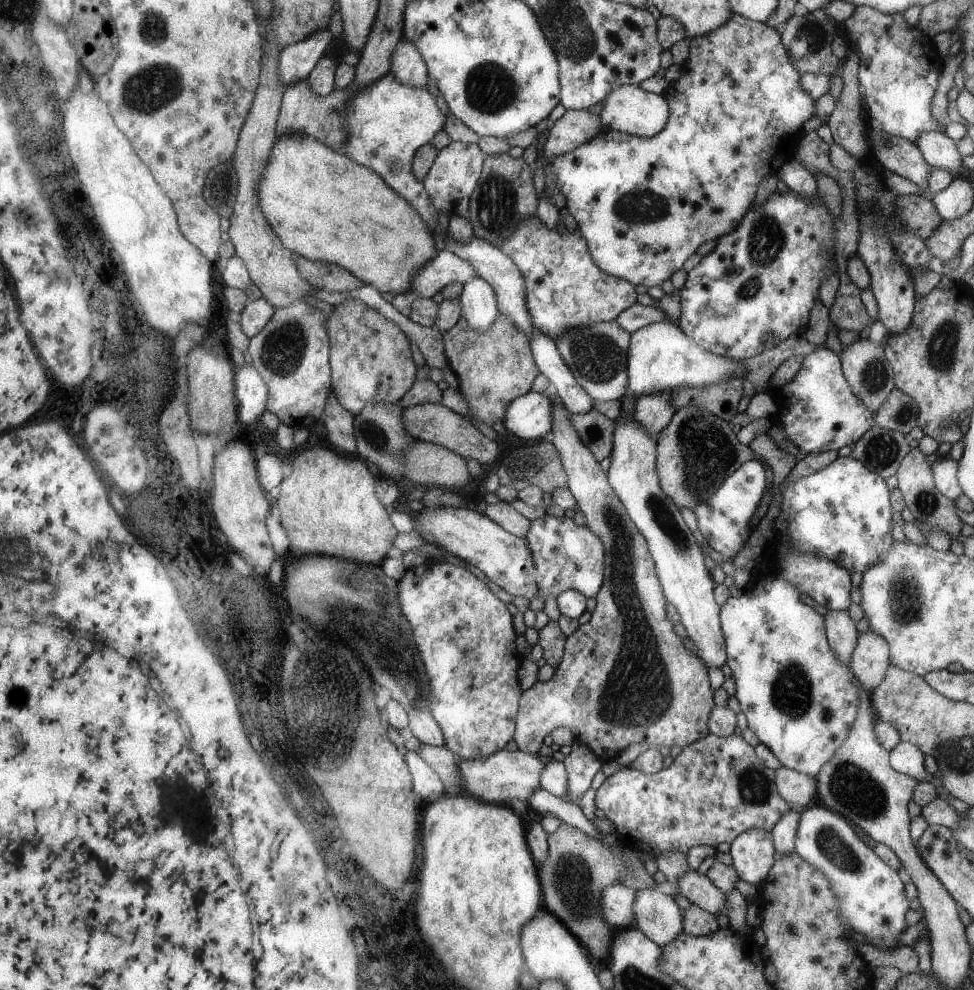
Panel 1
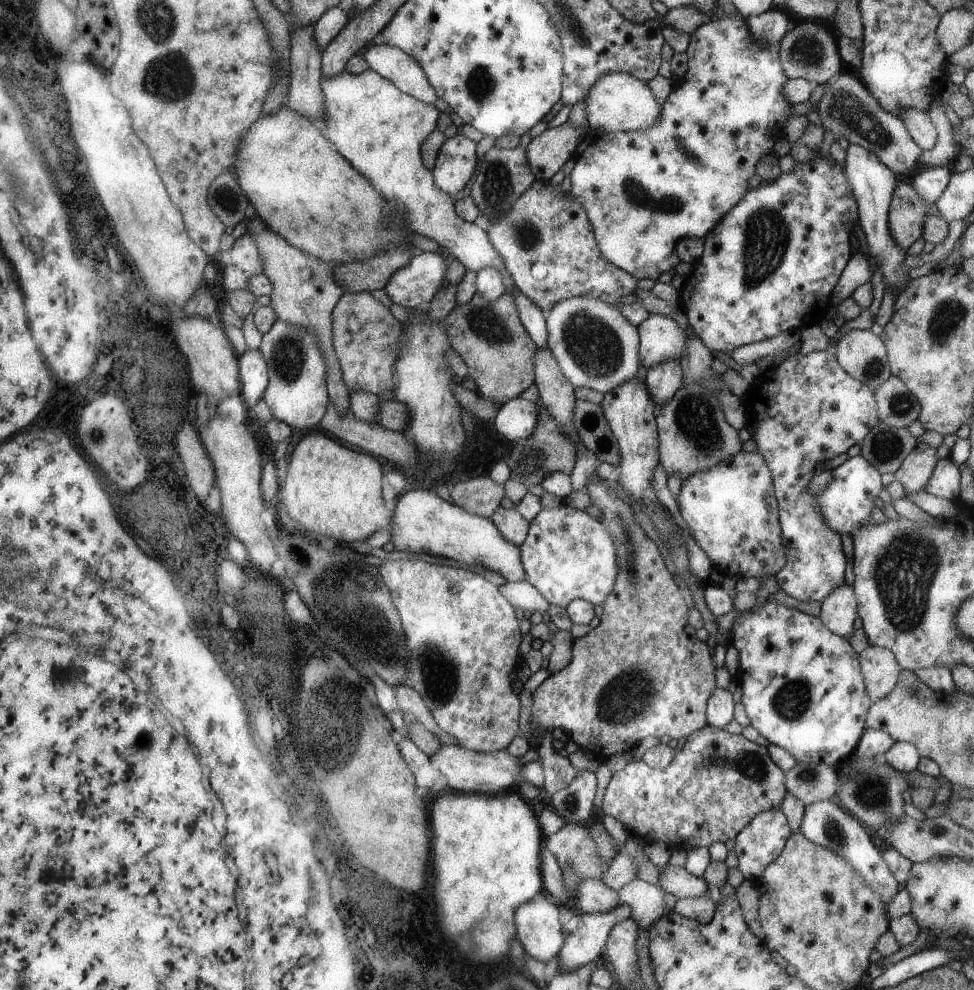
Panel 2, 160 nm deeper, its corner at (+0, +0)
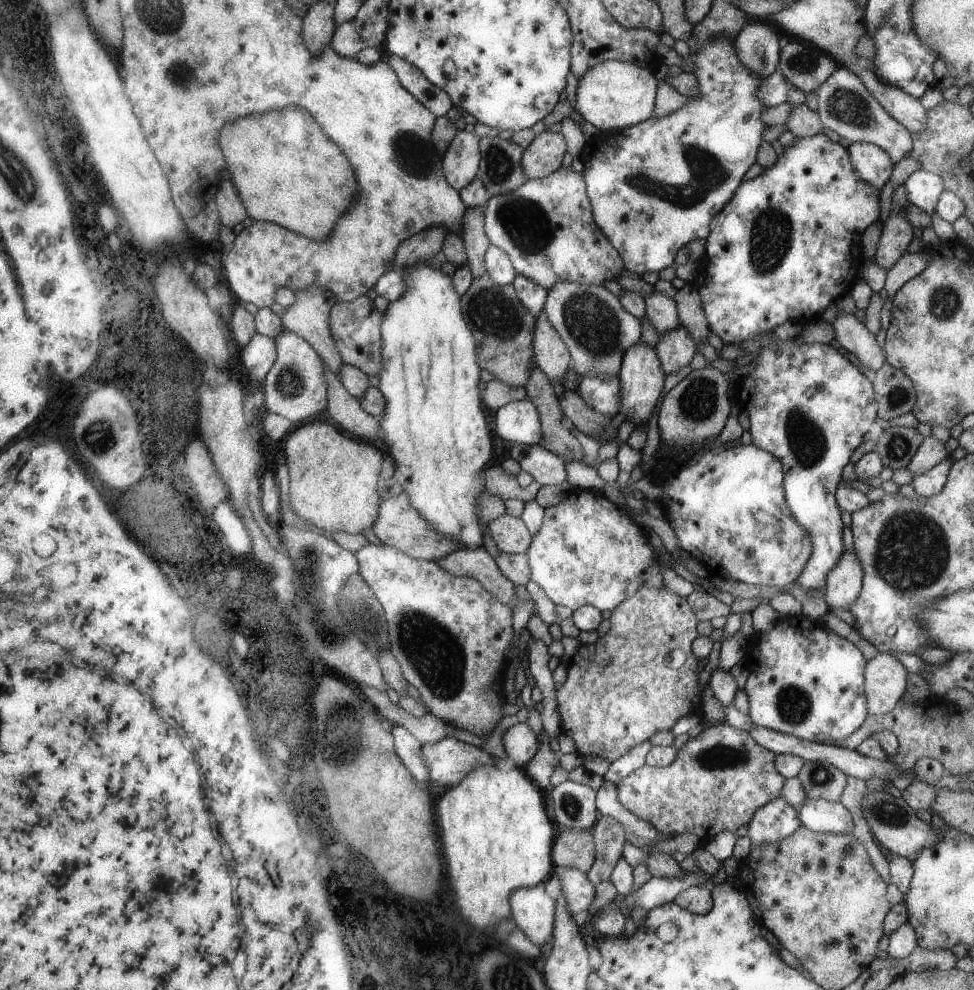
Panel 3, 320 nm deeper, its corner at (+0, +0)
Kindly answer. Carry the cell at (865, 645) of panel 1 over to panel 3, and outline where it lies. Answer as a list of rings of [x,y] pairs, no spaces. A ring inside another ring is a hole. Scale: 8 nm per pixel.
[[[878,653],[865,666],[867,713],[881,719],[903,698],[909,672],[890,653]]]

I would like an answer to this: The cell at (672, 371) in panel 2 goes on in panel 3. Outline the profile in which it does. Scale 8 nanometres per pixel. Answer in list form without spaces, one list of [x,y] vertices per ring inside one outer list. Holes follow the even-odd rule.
[[[682,324],[660,335],[655,348],[667,375],[689,365],[694,354],[699,352],[697,342]]]

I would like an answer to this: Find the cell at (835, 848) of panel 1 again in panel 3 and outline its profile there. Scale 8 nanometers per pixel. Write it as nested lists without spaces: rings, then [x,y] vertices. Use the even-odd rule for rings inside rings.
[[[807,798],[797,808],[801,824],[819,833],[847,833],[846,827],[853,822],[850,811],[840,802]]]

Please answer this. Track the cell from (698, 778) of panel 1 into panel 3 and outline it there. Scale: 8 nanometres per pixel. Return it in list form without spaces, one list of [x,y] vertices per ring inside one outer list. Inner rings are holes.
[[[729,724],[714,725],[691,735],[668,766],[644,765],[620,780],[615,785],[617,797],[626,810],[651,822],[659,832],[668,836],[697,834],[704,844],[722,831],[736,832],[740,826],[747,825],[758,808],[781,795],[786,779],[776,770],[775,758],[776,755],[762,748],[748,731]]]

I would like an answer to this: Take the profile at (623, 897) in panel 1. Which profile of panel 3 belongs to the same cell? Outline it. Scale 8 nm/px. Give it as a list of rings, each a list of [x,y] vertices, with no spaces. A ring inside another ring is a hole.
[[[557,866],[555,872],[560,881],[561,893],[565,897],[570,912],[588,915],[596,899],[596,886],[589,880],[588,874],[570,867]]]

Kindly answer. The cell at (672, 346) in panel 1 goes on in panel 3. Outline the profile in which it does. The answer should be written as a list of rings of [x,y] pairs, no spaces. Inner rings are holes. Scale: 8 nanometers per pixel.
[[[654,289],[643,299],[645,300],[645,315],[660,335],[681,325],[677,304],[673,298]]]

